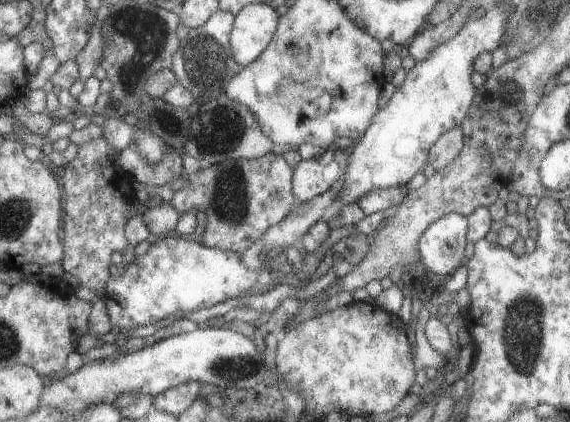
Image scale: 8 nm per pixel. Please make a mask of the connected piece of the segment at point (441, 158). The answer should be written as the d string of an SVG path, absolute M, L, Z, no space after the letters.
M454 126L445 131L428 148L425 165L430 165L432 169L438 170L450 163L462 147L462 132L460 126Z

